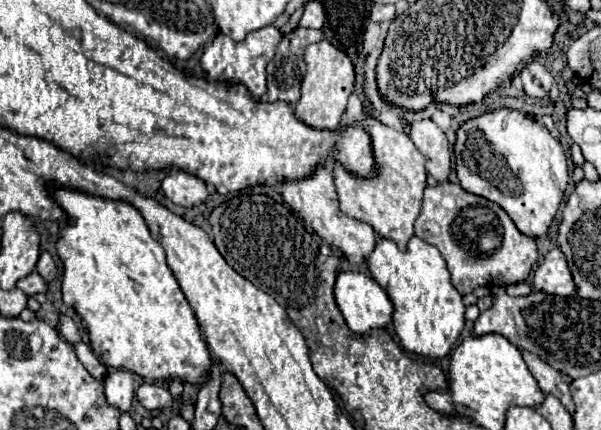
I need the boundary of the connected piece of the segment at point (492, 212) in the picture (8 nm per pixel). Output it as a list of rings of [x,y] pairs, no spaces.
[[[456,183],[426,187],[422,211],[414,227],[416,237],[440,251],[452,275],[452,283],[462,295],[472,293],[476,287],[508,287],[522,283],[538,261],[536,241],[522,235],[500,205],[472,195]]]

